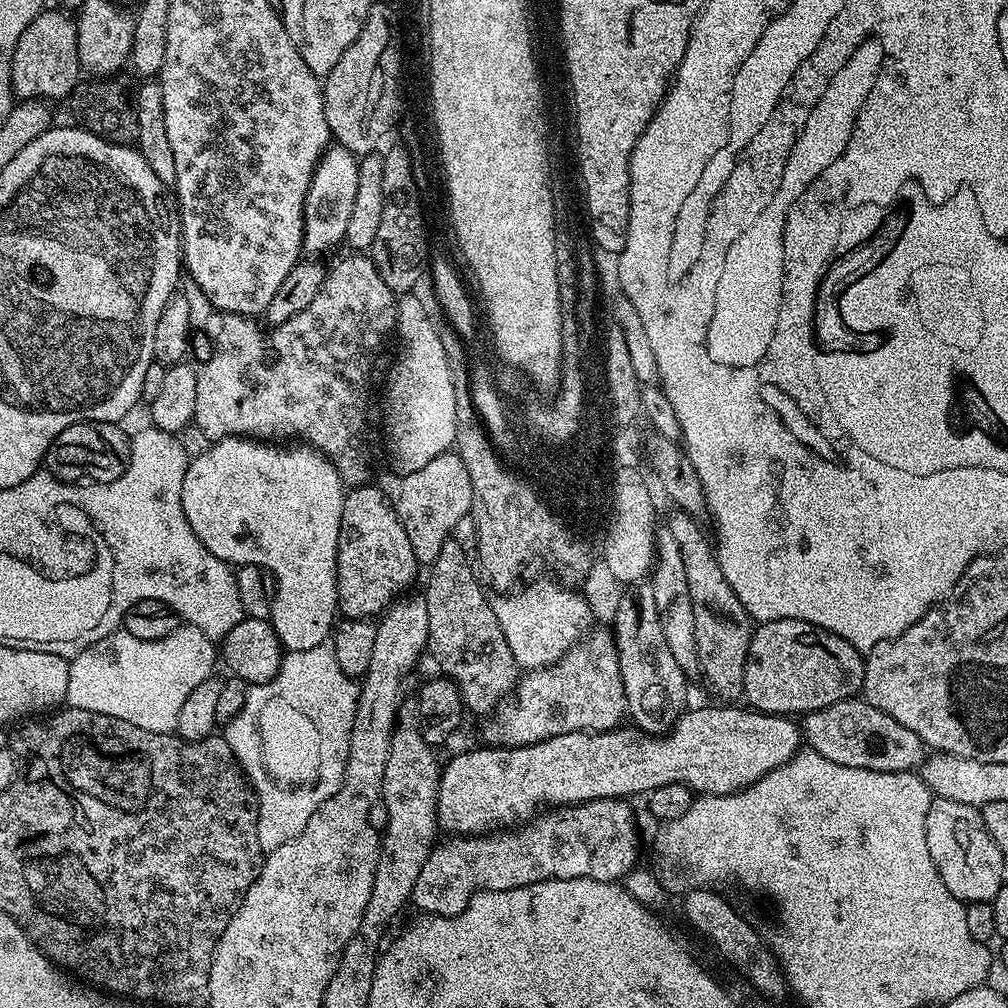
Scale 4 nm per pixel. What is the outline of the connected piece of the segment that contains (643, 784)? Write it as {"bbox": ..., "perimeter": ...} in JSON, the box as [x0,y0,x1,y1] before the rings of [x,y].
{"bbox":[436,706,801,834],"perimeter":[[[748,706],[720,707],[724,708],[689,707],[686,714],[669,731],[663,733],[662,738],[639,730],[571,732],[558,734],[552,740],[529,744],[527,748],[472,748],[465,756],[456,756],[449,764],[443,765],[436,807],[439,827],[449,828],[449,833],[452,834],[508,830],[513,827],[512,820],[527,822],[545,806],[585,804],[593,798],[632,798],[639,788],[651,790],[658,786],[670,786],[674,782],[685,784],[693,790],[702,790],[706,796],[725,796],[752,784],[754,780],[762,778],[801,751],[801,725],[791,724],[787,715],[754,714],[753,709]]]}

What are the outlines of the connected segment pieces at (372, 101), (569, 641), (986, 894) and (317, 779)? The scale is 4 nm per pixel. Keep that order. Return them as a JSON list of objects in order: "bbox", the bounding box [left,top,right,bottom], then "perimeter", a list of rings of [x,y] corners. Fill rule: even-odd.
[{"bbox":[322,2,402,158],"perimeter":[[[380,2],[373,3],[358,38],[354,38],[354,42],[346,50],[346,54],[342,54],[342,58],[338,58],[334,70],[330,70],[327,76],[323,77],[322,85],[326,122],[329,123],[331,139],[339,147],[350,150],[352,155],[357,158],[375,153],[379,149],[376,147],[379,146],[380,139],[397,123],[398,113],[402,108],[400,20],[390,5],[380,4]]]},{"bbox":[492,579,593,670],"perimeter":[[[551,579],[536,580],[517,596],[500,594],[492,600],[492,609],[502,626],[502,634],[506,634],[506,642],[517,665],[524,670],[558,663],[593,627],[592,612],[587,602],[578,593],[571,592],[576,590],[565,586],[559,579]]]},{"bbox":[926,799,1006,905],"perimeter":[[[933,799],[926,814],[926,847],[930,850],[930,858],[934,858],[942,882],[946,882],[946,890],[965,905],[991,902],[998,890],[1005,887],[1006,858],[998,846],[994,846],[981,809],[966,802]]]},{"bbox":[222,642,360,853],"perimeter":[[[330,642],[310,646],[310,650],[301,652],[285,651],[280,661],[278,674],[274,678],[270,678],[270,682],[251,685],[242,710],[235,716],[232,723],[223,729],[222,735],[227,740],[234,758],[240,763],[240,771],[244,773],[245,777],[250,778],[254,785],[256,805],[258,806],[258,842],[265,853],[270,853],[278,846],[298,838],[298,834],[302,834],[302,830],[306,830],[306,822],[310,822],[310,814],[314,814],[314,810],[318,810],[318,806],[322,806],[322,802],[326,802],[326,798],[330,798],[344,785],[344,767],[348,761],[348,751],[350,750],[350,730],[354,726],[354,714],[359,697],[360,684],[344,672],[342,666],[338,666],[338,662],[334,658],[334,646]]]}]

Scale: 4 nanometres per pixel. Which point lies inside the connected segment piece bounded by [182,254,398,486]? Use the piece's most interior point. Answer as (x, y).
(308, 378)

